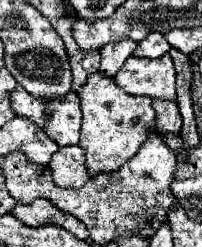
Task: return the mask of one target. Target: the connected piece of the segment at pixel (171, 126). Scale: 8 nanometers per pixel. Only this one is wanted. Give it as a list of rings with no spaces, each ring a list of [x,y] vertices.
[[[153,100],[155,108],[155,126],[163,136],[177,136],[181,130],[181,114],[177,110],[177,102],[167,100]]]

